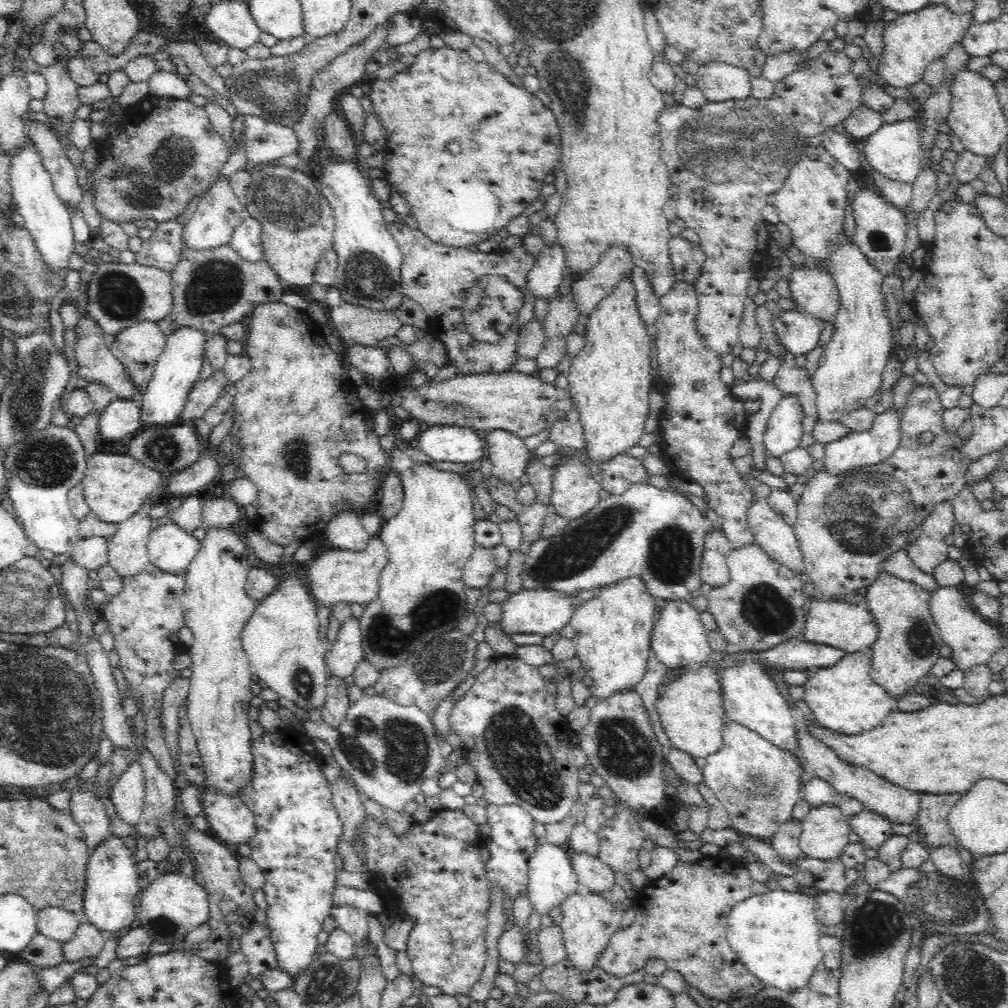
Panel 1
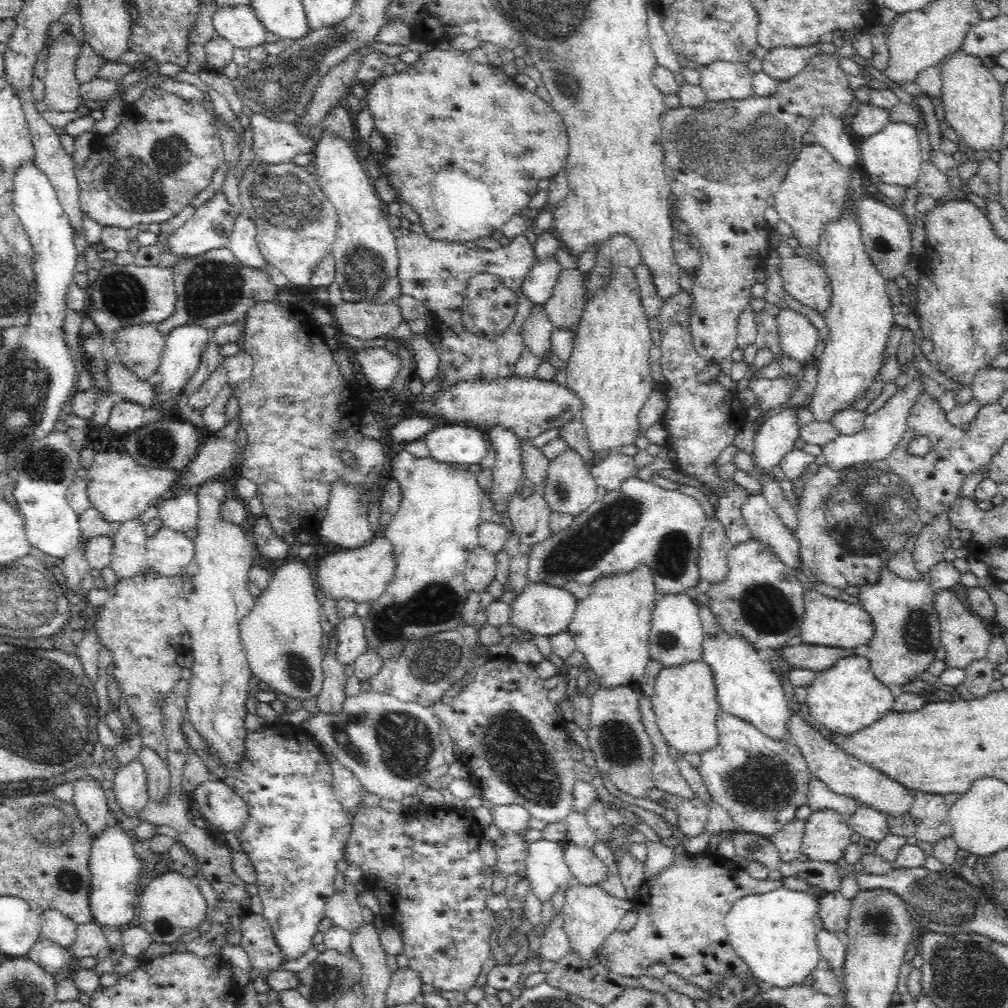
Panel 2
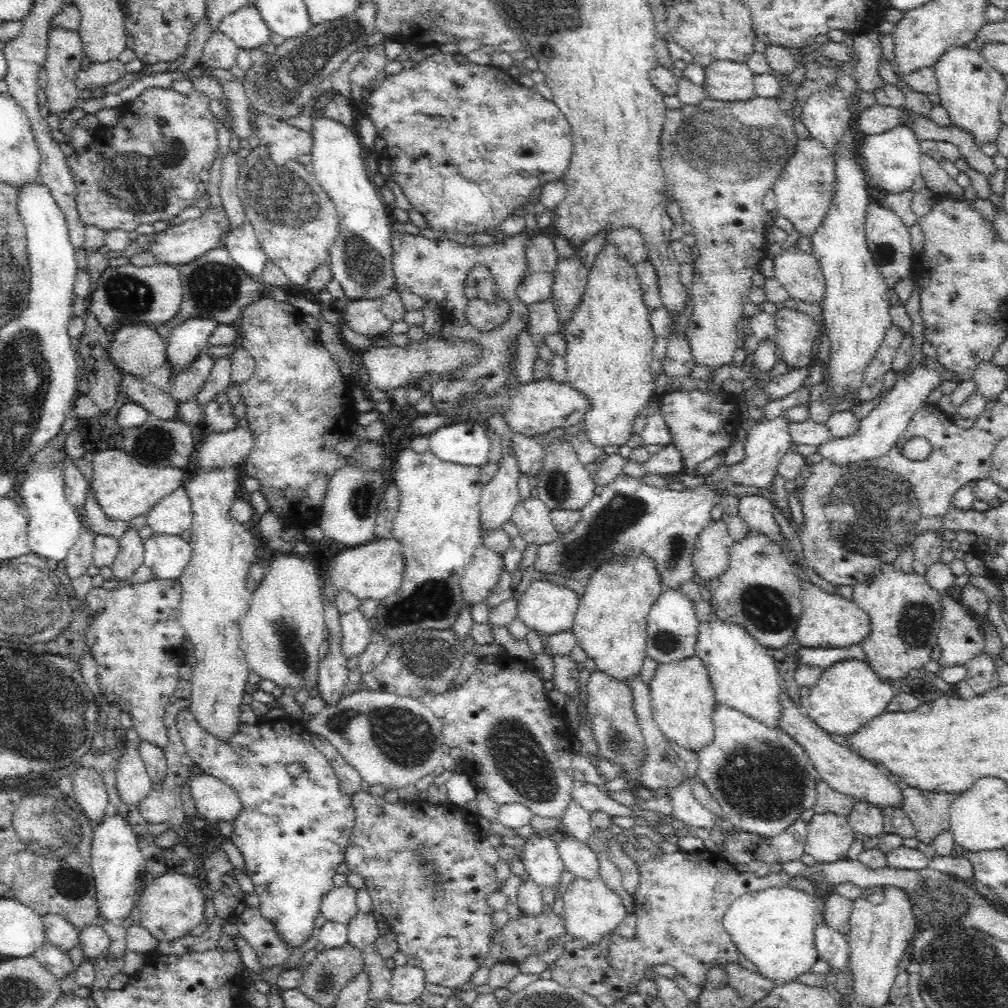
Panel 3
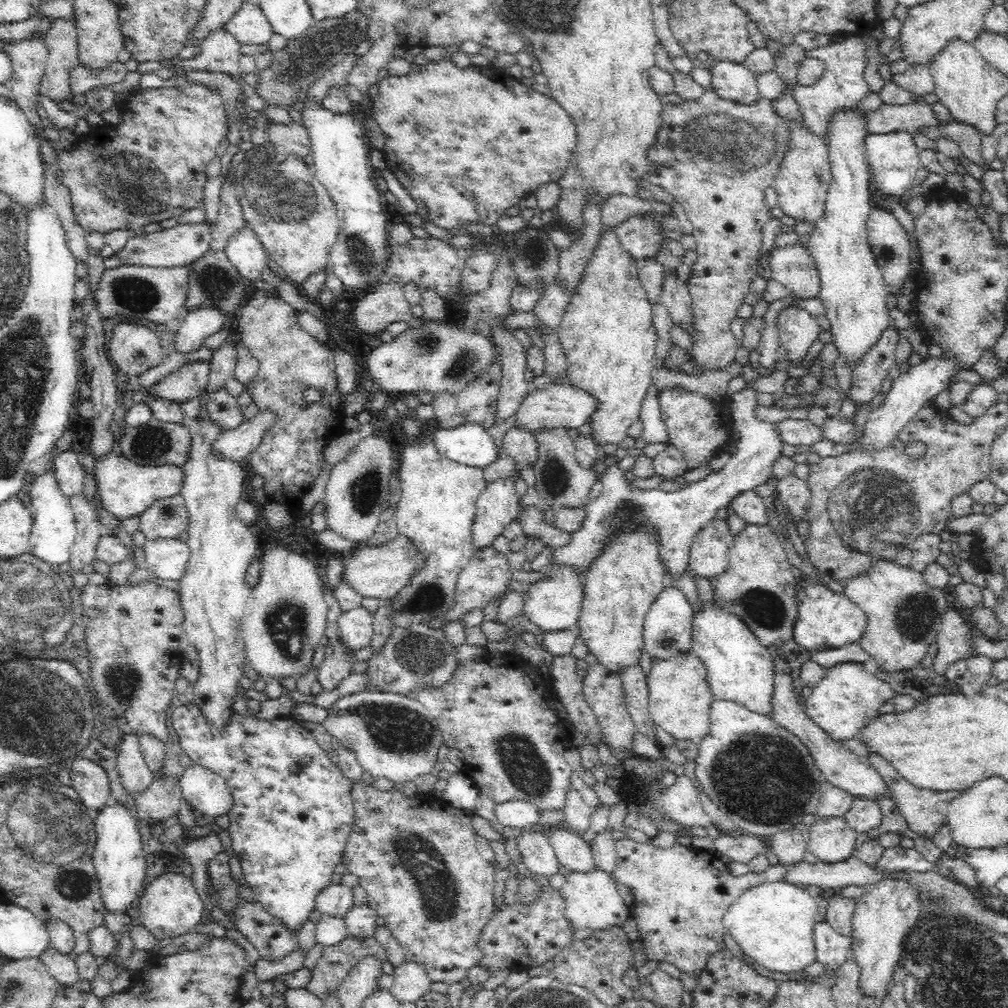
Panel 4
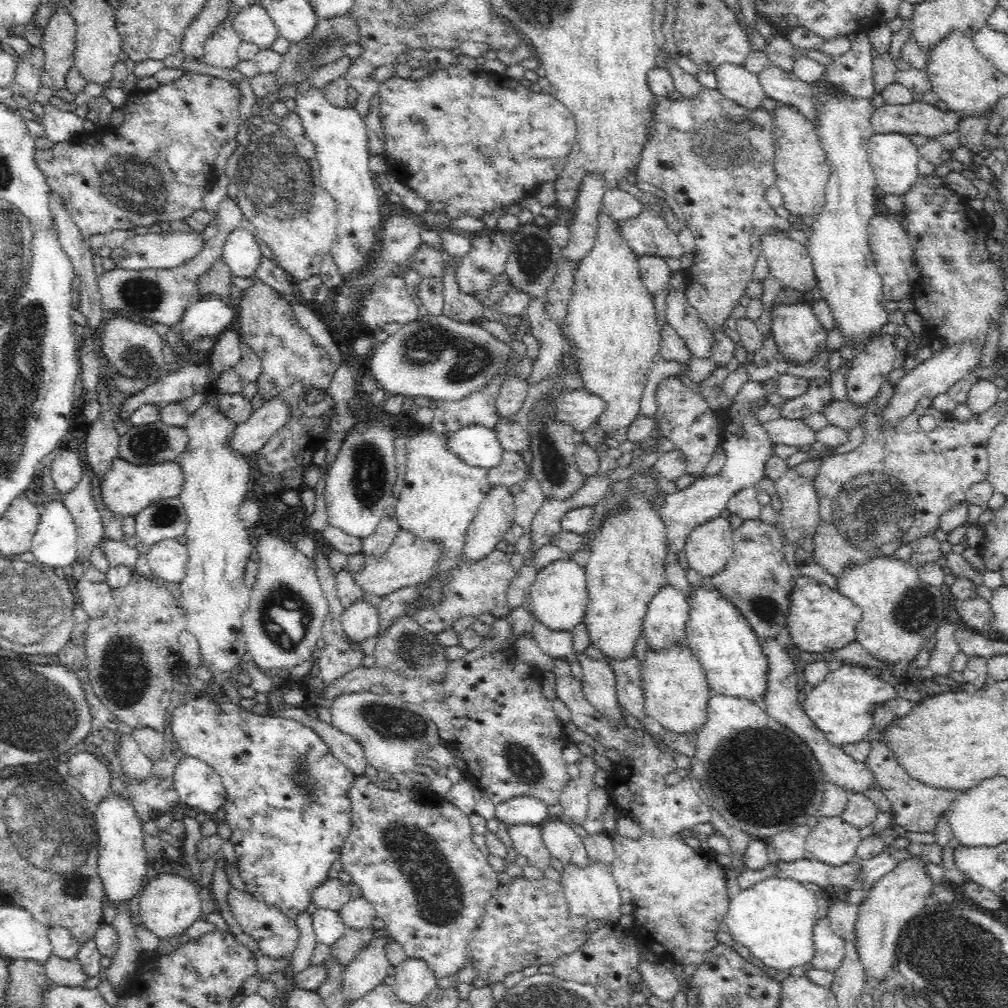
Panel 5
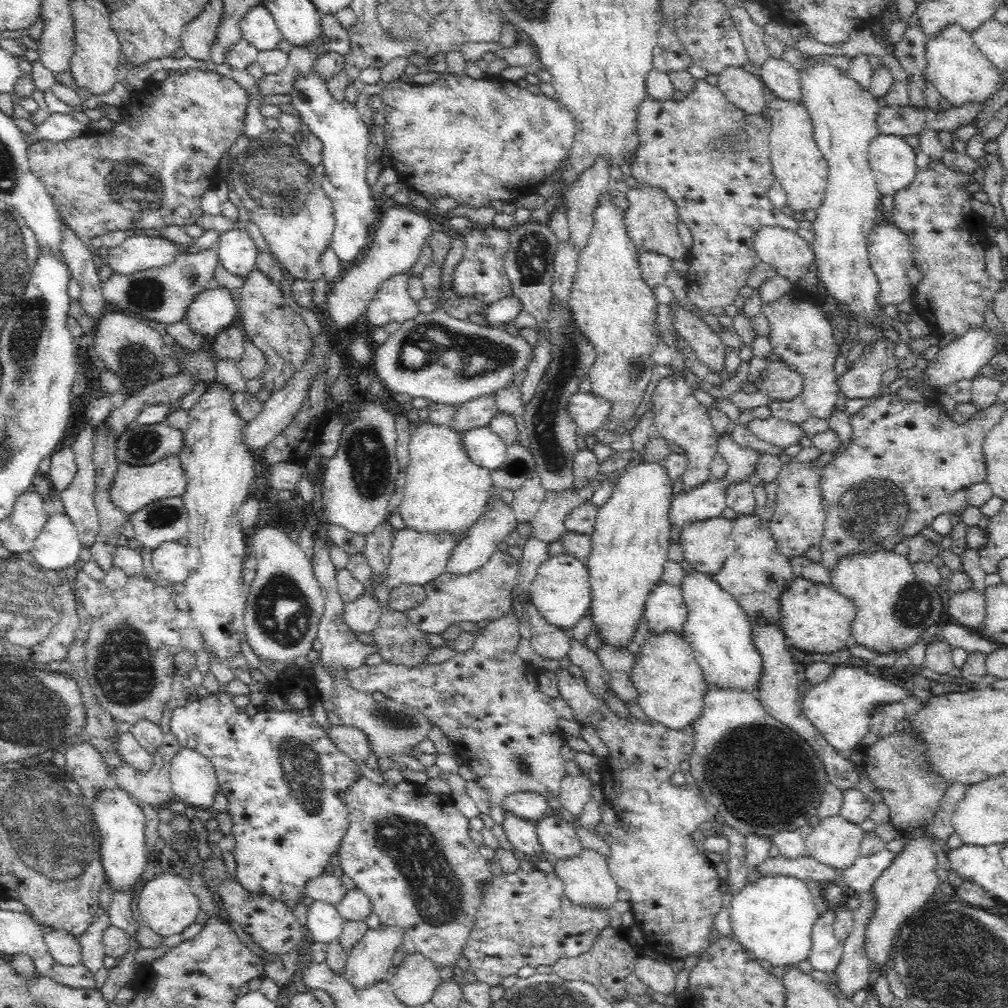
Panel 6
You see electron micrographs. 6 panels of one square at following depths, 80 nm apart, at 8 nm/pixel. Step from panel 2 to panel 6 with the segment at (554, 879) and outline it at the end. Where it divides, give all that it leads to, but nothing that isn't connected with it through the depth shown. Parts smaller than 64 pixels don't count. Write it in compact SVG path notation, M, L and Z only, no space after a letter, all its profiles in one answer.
M504 811L503 831L511 844L530 856L530 859L543 852L533 821L510 813L510 811Z

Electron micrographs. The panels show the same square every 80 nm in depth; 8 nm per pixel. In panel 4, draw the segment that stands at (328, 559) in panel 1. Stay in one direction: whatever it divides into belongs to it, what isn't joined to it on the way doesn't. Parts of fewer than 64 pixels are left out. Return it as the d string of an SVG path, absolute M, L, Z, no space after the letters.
M398 535L382 548L368 548L361 545L358 550L344 556L346 570L342 572L341 578L346 579L363 597L387 599L396 596L402 588L406 588L427 562L426 552L416 548L412 539Z

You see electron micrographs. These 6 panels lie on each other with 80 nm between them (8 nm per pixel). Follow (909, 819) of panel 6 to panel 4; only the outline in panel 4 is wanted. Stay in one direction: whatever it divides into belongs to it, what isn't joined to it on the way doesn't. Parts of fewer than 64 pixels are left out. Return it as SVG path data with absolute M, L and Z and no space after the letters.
M870 752L866 755L867 761L872 768L878 772L880 778L884 781L887 792L887 798L891 798L898 807L902 818L908 822L908 828L914 832L923 835L928 839L944 824L947 819L948 805L954 800L961 791L933 791L932 789L921 789L916 787L910 781L906 780L898 769L889 763L886 758L876 752Z

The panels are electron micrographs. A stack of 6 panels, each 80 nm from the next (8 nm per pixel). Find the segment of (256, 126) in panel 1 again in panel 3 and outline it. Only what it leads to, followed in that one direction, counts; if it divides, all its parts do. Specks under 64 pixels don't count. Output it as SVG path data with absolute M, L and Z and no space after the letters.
M266 114L256 116L255 122L259 144L268 146L270 157L278 166L311 153L313 138L310 132Z

